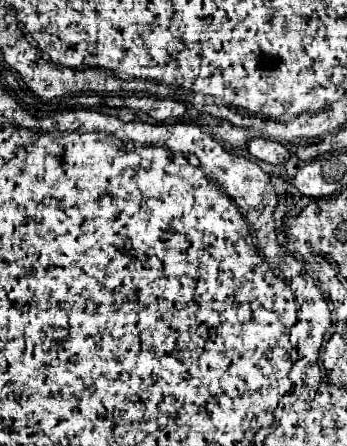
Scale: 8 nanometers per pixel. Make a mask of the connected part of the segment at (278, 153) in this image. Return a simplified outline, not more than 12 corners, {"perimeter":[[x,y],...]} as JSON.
{"perimeter":[[252,138],[248,150],[268,164],[284,164],[290,152],[280,142]]}

